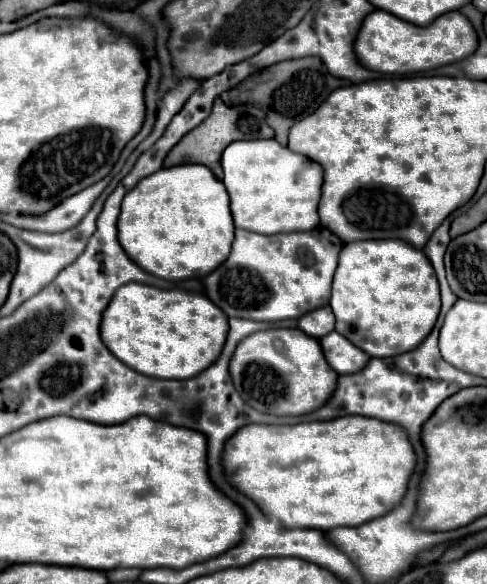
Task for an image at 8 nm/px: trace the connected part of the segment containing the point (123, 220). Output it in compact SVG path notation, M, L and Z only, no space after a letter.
M203 165L159 169L141 179L125 195L117 221L119 243L129 259L165 281L203 279L215 271L229 257L233 229L227 189Z

